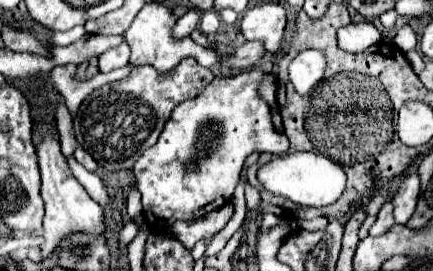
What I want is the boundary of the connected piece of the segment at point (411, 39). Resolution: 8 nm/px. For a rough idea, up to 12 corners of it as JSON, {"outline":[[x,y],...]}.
{"outline":[[411,25],[399,27],[395,45],[403,53],[417,47],[417,33]]}

